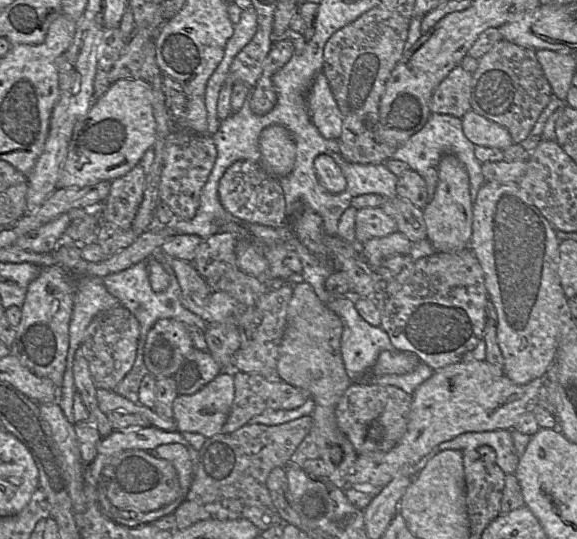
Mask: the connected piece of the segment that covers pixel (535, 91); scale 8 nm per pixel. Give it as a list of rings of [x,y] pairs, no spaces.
[[[502,39],[479,59],[478,68],[473,73],[471,109],[505,127],[513,142],[520,144],[529,136],[541,112],[550,102],[552,95],[552,87],[537,60],[536,51]]]

